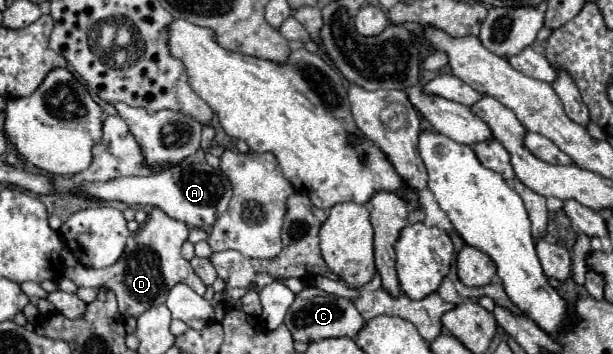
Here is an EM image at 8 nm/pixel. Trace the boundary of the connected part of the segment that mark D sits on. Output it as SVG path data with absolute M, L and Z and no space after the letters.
M154 207L148 213L144 225L140 225L140 229L130 235L126 243L126 255L122 255L114 265L104 269L90 269L84 265L76 265L76 267L68 267L64 275L72 279L78 287L98 289L106 285L108 289L112 289L118 297L118 309L124 317L138 317L140 313L144 313L144 309L152 305L162 305L166 301L168 289L172 289L172 285L176 283L186 283L198 295L204 295L206 285L194 273L190 263L180 255L180 247L188 239L188 231L190 231L188 225L170 219L162 209Z

